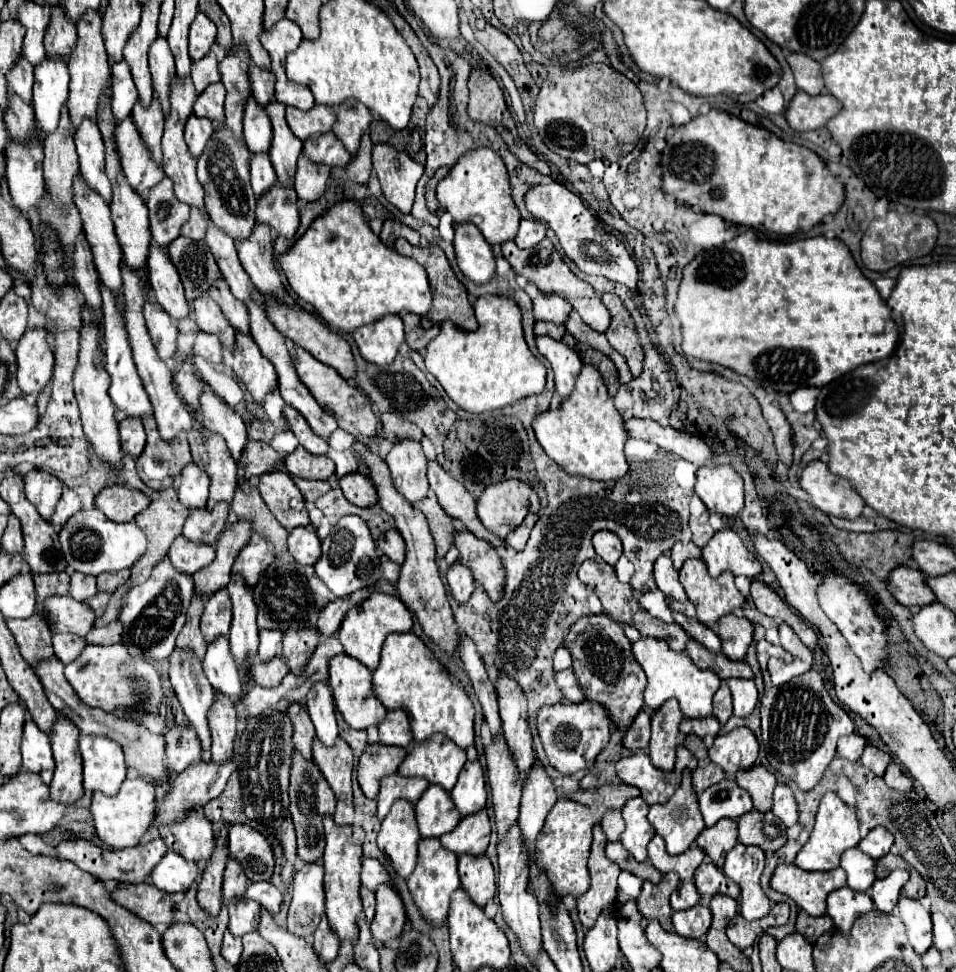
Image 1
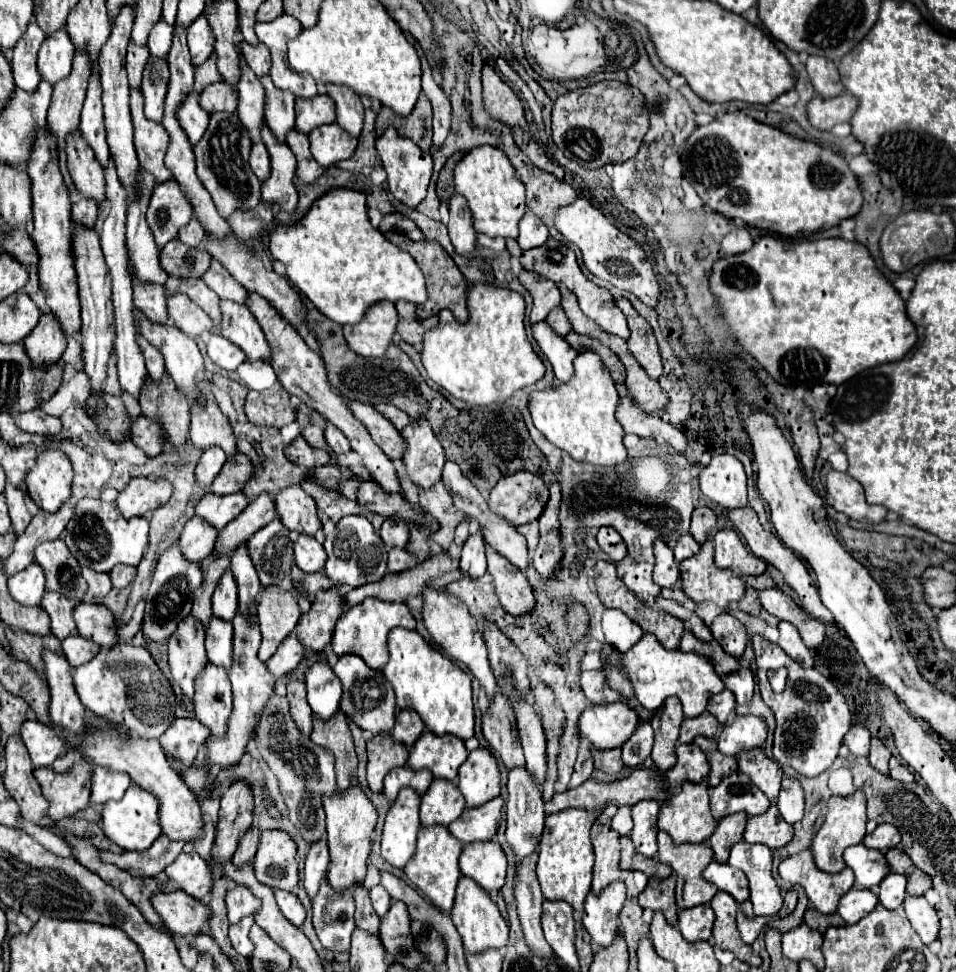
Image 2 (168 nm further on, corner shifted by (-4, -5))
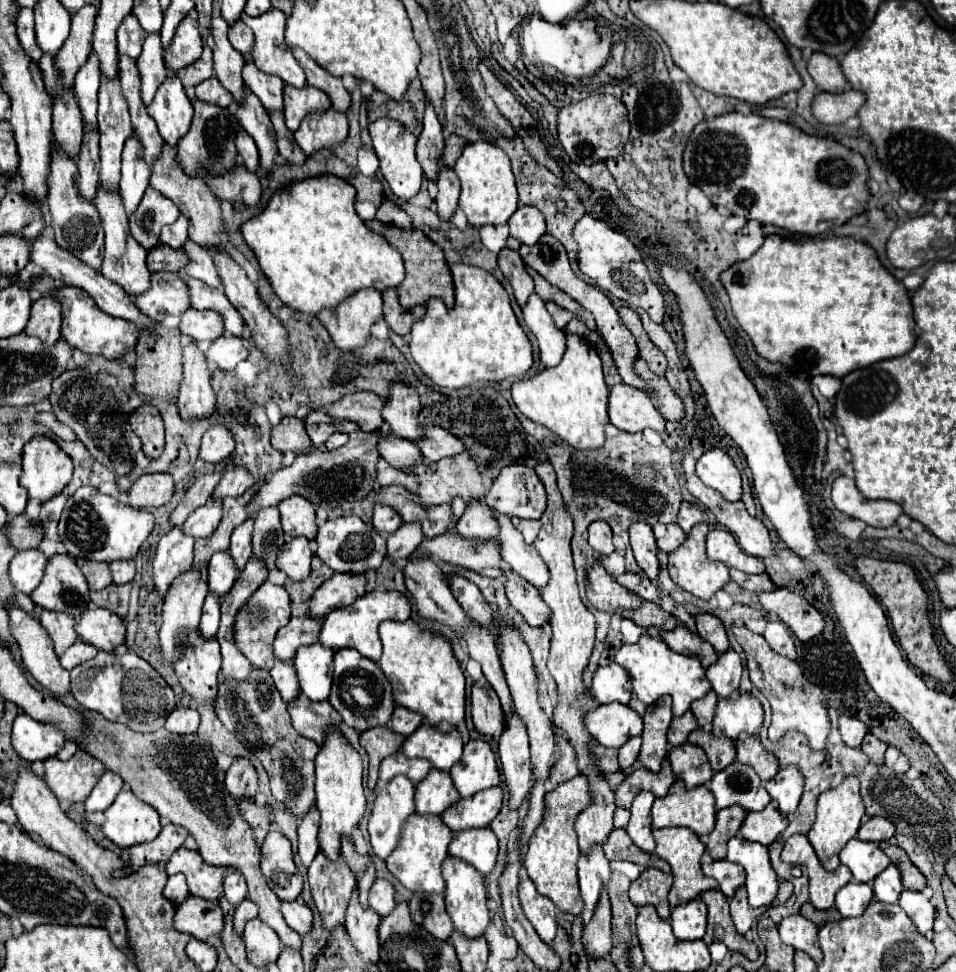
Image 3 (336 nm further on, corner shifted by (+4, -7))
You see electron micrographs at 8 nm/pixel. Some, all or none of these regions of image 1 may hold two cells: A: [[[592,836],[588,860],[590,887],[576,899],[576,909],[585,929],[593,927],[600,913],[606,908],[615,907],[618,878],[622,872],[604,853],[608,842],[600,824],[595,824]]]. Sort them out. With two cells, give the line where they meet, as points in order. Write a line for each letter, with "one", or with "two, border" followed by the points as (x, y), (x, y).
A: one

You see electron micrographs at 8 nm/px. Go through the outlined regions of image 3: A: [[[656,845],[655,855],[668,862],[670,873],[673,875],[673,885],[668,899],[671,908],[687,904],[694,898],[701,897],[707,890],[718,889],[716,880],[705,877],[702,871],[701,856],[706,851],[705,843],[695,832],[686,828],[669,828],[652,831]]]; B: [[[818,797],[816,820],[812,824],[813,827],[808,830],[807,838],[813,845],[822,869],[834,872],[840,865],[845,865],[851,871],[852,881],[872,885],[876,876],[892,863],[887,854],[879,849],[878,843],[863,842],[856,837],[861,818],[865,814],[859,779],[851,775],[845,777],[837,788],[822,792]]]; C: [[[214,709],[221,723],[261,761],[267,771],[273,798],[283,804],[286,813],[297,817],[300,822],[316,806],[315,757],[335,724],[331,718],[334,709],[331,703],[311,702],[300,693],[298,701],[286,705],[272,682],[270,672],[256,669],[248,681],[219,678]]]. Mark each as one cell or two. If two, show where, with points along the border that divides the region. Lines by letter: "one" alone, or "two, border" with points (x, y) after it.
A: one
B: two, border (856, 837), (853, 837), (837, 854), (841, 864)
C: two, border (288, 705), (287, 711), (292, 726), (319, 747)

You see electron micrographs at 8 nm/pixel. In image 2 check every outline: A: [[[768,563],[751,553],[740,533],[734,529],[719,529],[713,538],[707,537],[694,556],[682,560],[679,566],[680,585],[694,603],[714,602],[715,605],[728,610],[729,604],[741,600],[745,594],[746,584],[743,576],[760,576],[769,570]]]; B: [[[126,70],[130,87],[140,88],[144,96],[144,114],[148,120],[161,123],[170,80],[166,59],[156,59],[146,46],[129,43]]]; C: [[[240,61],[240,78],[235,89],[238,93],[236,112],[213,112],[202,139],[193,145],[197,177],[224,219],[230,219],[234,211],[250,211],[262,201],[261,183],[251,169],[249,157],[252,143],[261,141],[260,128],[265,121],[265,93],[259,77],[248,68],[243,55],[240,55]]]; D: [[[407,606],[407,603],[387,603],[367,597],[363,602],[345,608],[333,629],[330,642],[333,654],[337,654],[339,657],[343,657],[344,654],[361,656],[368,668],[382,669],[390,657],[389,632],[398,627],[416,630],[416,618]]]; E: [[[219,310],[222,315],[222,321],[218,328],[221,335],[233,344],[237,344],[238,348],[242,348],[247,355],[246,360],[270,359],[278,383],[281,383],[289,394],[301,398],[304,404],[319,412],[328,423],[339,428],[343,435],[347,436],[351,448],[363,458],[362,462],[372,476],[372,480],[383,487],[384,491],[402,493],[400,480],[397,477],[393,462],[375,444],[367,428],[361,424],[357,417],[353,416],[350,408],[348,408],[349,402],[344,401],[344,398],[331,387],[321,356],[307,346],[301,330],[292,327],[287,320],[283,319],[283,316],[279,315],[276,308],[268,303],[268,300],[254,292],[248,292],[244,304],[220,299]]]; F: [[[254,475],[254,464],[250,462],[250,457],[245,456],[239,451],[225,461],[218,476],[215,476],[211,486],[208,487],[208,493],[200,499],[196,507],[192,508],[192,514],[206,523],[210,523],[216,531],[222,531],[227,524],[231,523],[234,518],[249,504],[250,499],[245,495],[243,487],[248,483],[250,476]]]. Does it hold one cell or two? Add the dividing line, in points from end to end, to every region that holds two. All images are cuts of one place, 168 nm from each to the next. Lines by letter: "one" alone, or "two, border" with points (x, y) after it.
A: two, border (712, 538), (713, 562), (720, 568), (731, 569), (741, 577)
B: two, border (150, 55), (146, 59), (142, 70), (140, 87)
C: two, border (236, 110), (240, 122), (246, 128), (252, 142)
D: one
E: two, border (246, 303), (246, 307), (258, 321), (259, 327), (262, 330), (269, 348), (270, 358)
F: two, border (242, 491), (235, 491), (225, 495), (208, 493)

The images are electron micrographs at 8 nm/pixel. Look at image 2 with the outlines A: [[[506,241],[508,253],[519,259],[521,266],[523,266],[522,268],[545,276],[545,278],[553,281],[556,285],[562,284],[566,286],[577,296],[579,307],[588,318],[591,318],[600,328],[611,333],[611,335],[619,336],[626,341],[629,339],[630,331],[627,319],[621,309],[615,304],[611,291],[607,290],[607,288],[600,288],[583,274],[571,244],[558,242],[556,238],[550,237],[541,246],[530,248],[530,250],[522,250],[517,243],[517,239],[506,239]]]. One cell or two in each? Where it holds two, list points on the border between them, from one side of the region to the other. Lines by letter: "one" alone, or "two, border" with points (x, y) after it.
A: one

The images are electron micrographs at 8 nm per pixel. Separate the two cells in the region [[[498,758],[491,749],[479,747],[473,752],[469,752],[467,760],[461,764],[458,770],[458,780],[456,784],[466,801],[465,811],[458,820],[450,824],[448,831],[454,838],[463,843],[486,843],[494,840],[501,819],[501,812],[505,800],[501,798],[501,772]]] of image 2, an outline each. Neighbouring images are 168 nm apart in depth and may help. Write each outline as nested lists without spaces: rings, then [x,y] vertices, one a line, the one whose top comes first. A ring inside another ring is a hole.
[[[479,747],[469,752],[458,770],[456,784],[466,801],[466,807],[476,808],[500,796],[501,772],[498,758],[491,749]]]
[[[497,796],[476,808],[465,807],[458,820],[450,824],[448,831],[463,843],[486,843],[494,840],[501,819],[505,800]]]

